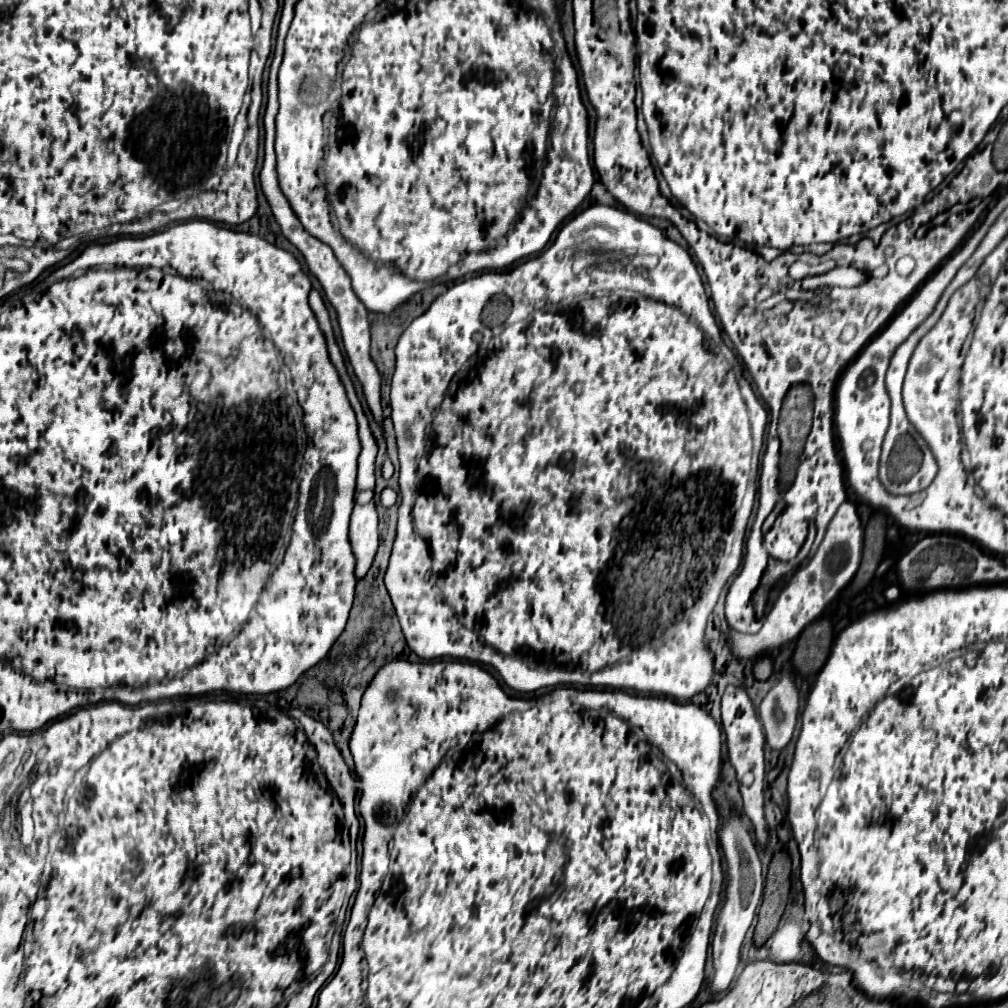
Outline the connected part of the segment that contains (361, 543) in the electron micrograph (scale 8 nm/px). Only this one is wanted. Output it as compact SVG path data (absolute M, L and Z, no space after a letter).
M372 500L368 504L354 504L350 542L356 556L356 578L362 578L372 566L378 548L378 514Z

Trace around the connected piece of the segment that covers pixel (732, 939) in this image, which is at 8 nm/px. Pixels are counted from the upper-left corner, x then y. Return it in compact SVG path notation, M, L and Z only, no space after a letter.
M732 816L720 830L720 846L728 864L726 870L726 900L722 910L718 912L716 918L716 930L714 930L714 940L712 940L712 954L714 954L714 980L710 986L710 996L718 996L726 992L736 976L736 968L740 964L740 946L744 940L746 930L752 924L754 912L760 906L762 900L762 890L764 890L764 874L762 874L762 862L758 858L758 852L754 848L752 836L748 834L746 826Z

